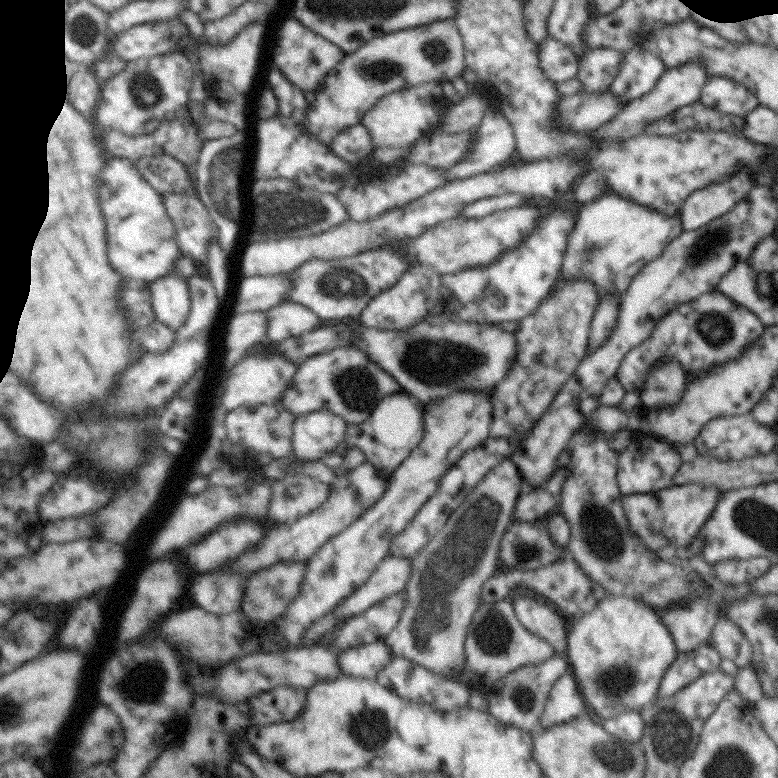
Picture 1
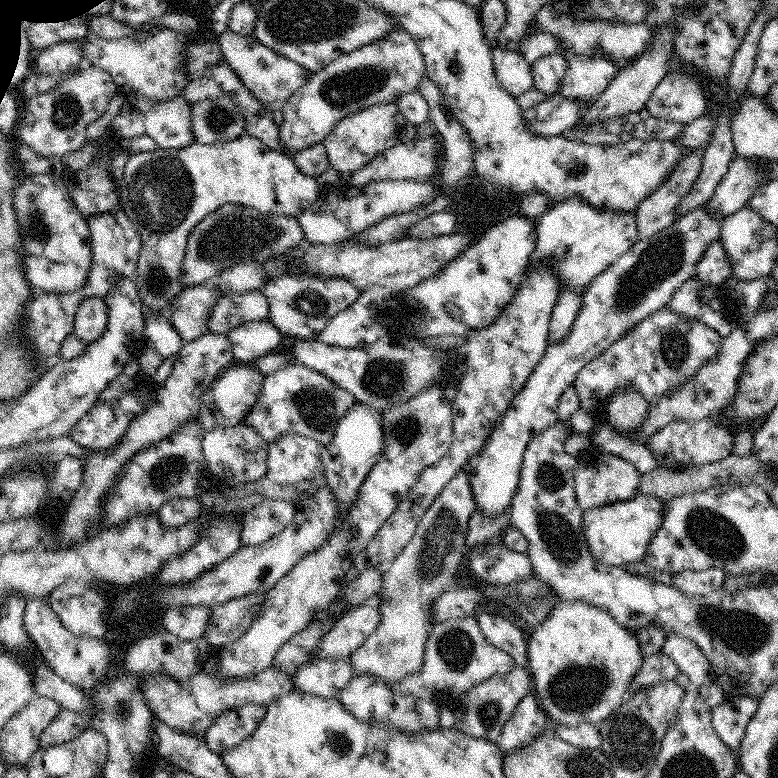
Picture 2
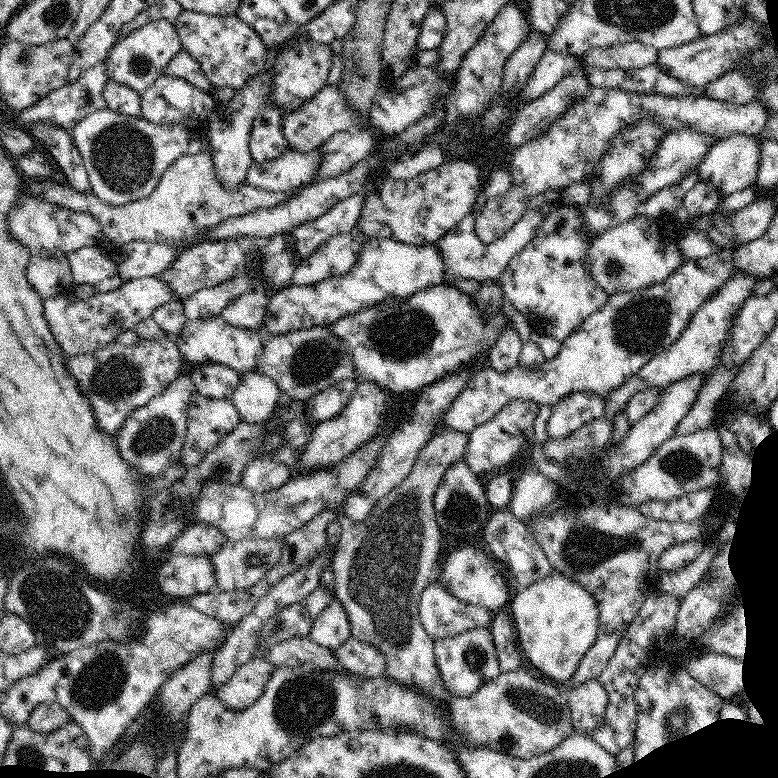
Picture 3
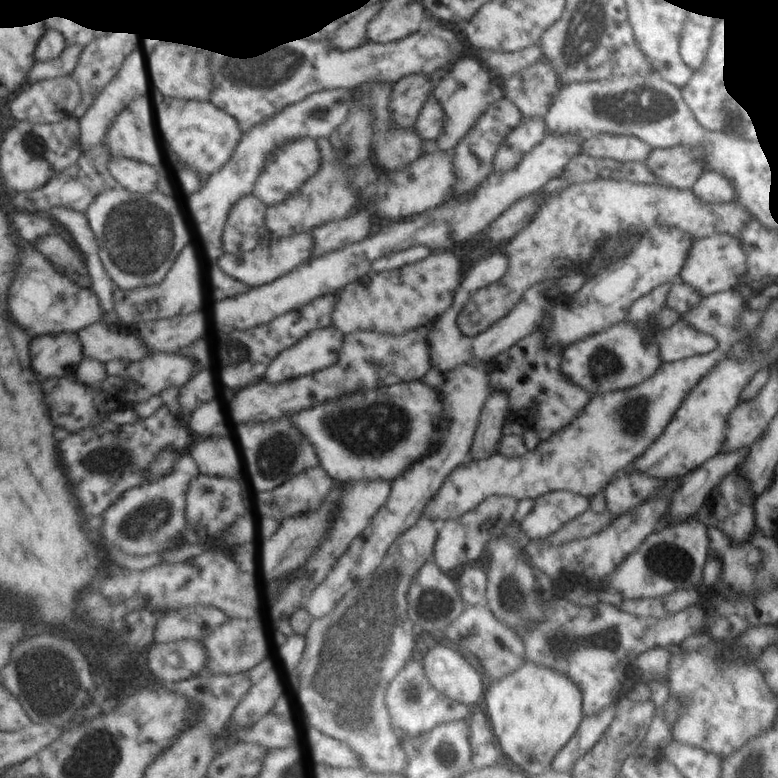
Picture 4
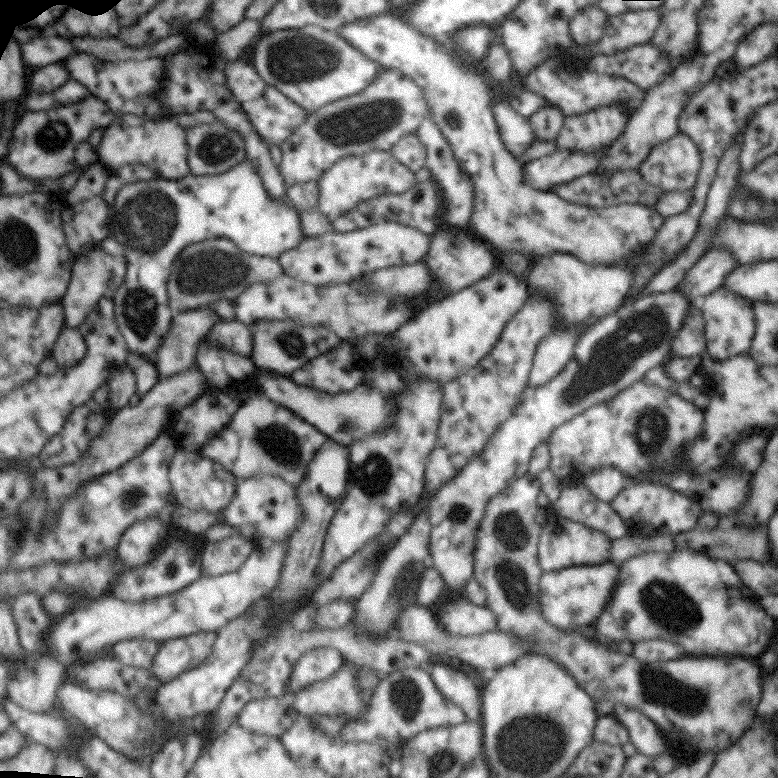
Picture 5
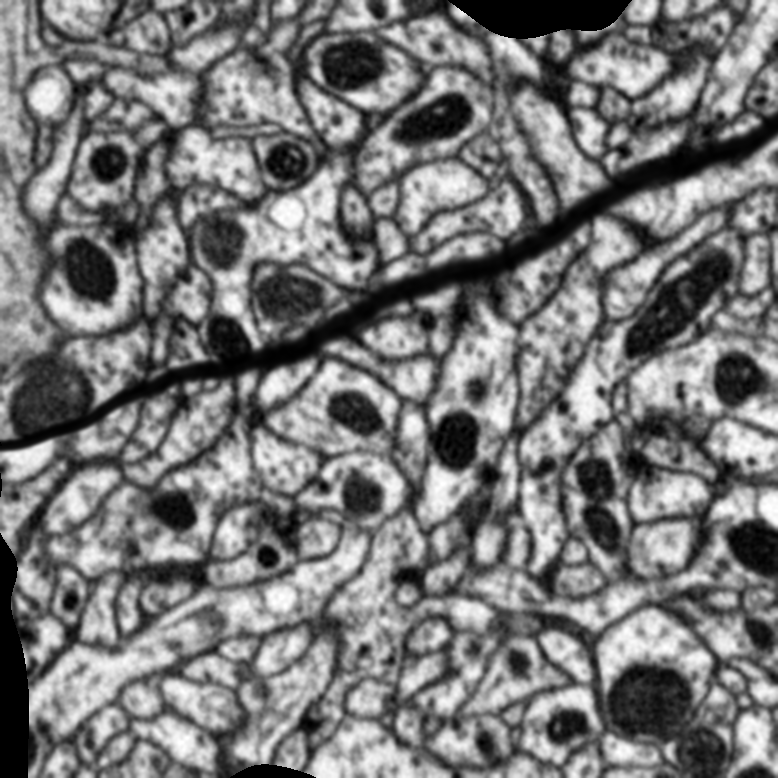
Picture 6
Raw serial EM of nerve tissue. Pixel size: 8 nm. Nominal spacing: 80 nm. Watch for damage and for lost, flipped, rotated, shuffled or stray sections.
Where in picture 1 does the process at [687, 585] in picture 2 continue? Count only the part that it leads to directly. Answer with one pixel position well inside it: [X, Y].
[733, 572]

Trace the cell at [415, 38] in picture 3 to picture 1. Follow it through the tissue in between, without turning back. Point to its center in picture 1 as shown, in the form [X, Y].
[539, 10]

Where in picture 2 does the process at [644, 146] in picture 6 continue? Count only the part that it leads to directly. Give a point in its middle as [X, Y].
[556, 115]

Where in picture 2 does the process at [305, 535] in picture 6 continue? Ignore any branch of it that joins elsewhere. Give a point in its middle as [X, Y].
[269, 519]

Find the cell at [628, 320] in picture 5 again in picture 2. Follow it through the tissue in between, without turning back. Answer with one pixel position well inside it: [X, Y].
[642, 281]

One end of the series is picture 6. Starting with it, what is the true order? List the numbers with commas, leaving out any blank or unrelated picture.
6, 5, 2, 1, 4, 3

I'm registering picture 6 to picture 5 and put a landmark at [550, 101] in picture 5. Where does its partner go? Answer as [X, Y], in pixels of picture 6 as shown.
[616, 90]

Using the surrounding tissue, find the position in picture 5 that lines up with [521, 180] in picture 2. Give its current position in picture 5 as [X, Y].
[512, 236]

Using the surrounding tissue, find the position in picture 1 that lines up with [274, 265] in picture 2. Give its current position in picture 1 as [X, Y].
[308, 244]

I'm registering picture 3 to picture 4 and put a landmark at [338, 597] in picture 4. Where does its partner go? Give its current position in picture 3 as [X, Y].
[366, 504]

